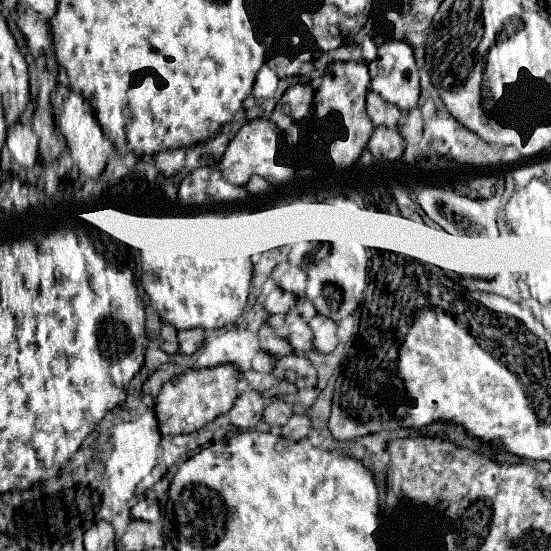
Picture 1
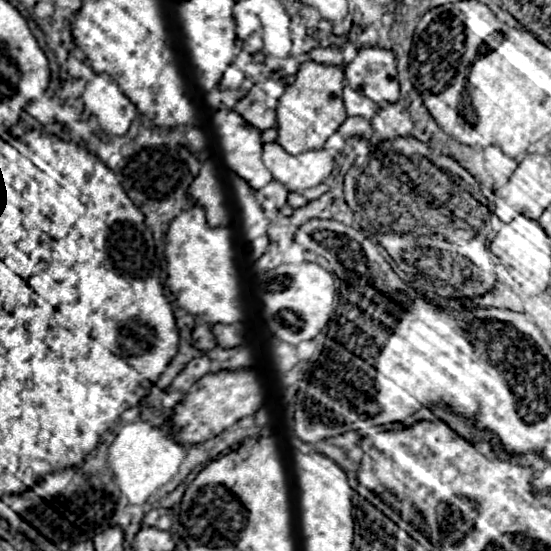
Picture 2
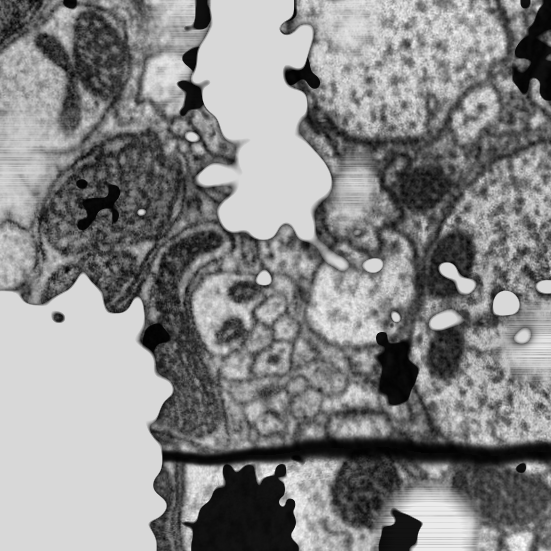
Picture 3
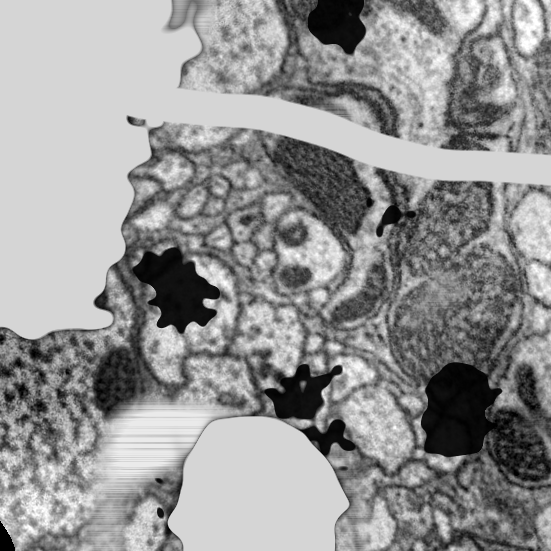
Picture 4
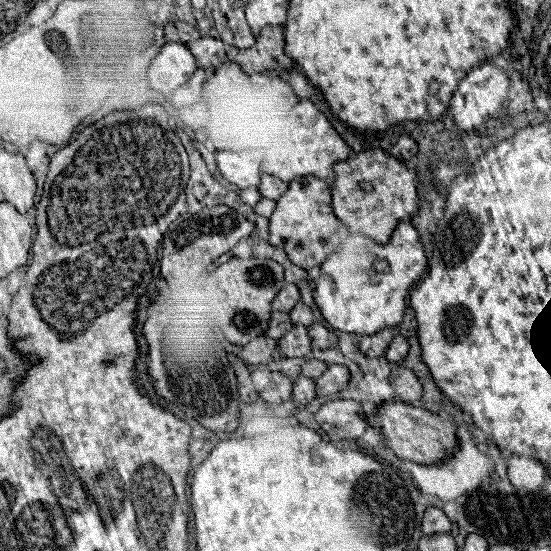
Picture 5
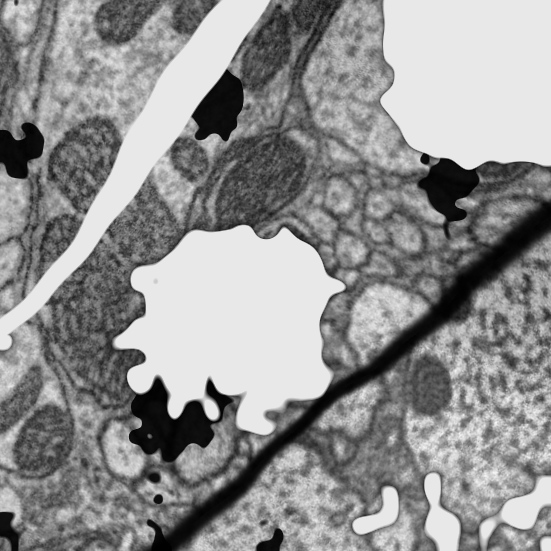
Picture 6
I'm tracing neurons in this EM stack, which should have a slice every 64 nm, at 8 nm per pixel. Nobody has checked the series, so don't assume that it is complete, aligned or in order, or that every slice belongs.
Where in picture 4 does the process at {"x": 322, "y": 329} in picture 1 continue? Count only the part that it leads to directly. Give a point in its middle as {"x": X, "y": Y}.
{"x": 271, "y": 205}

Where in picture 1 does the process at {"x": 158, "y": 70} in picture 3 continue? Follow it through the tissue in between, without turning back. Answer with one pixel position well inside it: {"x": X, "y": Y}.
{"x": 393, "y": 70}

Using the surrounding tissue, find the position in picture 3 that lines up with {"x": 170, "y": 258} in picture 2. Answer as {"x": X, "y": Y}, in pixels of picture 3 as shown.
{"x": 408, "y": 276}

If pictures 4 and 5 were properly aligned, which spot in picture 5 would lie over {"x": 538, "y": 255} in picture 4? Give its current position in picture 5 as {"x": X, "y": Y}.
{"x": 15, "y": 218}

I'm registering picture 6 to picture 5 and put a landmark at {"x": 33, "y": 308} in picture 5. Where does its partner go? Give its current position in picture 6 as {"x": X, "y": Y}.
{"x": 58, "y": 142}

